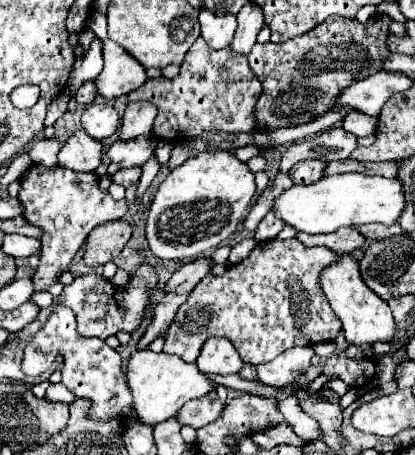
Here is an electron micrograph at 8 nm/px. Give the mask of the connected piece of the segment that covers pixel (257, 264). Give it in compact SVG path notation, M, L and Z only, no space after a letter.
M268 240L260 242L246 260L240 264L230 266L224 274L214 276L206 274L194 292L190 292L188 300L178 308L174 322L168 328L164 352L176 354L186 362L194 362L202 350L202 344L212 336L224 336L228 338L236 350L240 352L244 362L250 364L262 364L274 360L278 354L282 354L288 348L294 346L314 346L320 342L336 340L340 334L340 318L332 312L322 288L320 288L320 276L322 270L330 264L338 262L342 258L342 252L334 252L326 246L314 246L308 248L300 240Z

